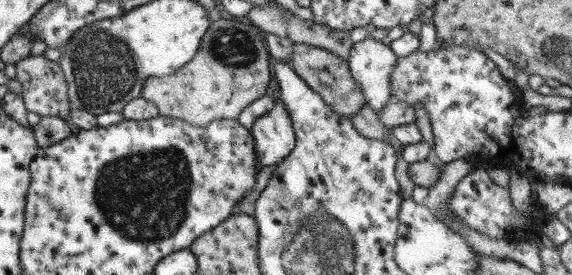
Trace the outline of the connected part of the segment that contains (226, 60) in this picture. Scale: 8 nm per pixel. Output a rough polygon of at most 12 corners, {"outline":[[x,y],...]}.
{"outline":[[207,27],[140,97],[191,126],[237,119],[272,76],[261,29]]}

